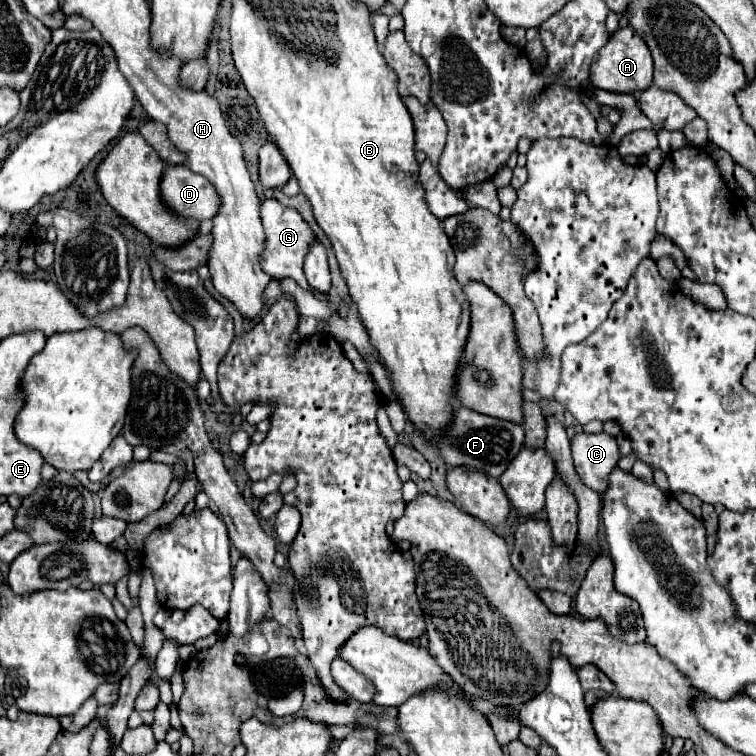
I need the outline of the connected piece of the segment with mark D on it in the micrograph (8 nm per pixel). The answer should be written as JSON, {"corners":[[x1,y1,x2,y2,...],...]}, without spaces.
{"corners":[[185,164,169,166,161,180,161,196,173,212,185,218,209,220,221,208,221,196,205,176,195,174]]}

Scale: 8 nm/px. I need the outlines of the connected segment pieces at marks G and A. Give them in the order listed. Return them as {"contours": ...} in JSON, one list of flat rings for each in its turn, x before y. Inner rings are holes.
{"contours":[[[263,200,263,204,261,204,261,220,263,220,265,234,267,234,267,248,265,248,265,256,263,256,263,262,261,262,265,272,269,276,277,278,277,280,291,278,291,280,295,280,299,286,311,292,319,300,328,302,329,296,312,290,305,274,303,274,303,260,305,260,307,252,311,250,315,234,309,228,309,224,301,218,301,214,297,210,293,210,293,208,285,208,277,200]],[[631,26,617,28,611,34,609,42,595,54,589,78,595,88,607,90,607,92,635,94,649,88,653,84,653,58,645,40]]]}

